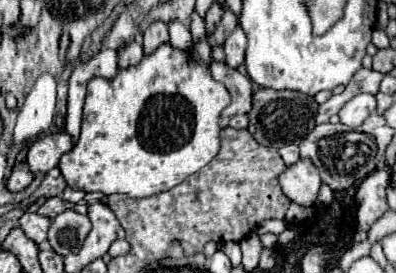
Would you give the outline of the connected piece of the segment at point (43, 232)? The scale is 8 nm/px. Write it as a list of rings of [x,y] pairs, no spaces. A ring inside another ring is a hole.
[[[25,212],[19,220],[23,232],[33,240],[33,242],[43,242],[47,238],[47,228],[51,224],[51,220],[47,216],[41,216],[37,212]]]

